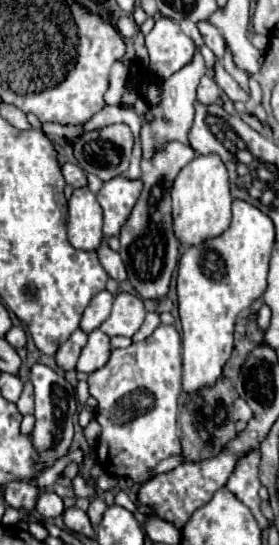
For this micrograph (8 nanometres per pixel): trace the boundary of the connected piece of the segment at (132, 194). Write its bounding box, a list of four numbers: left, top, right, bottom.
[96,176,142,236]

